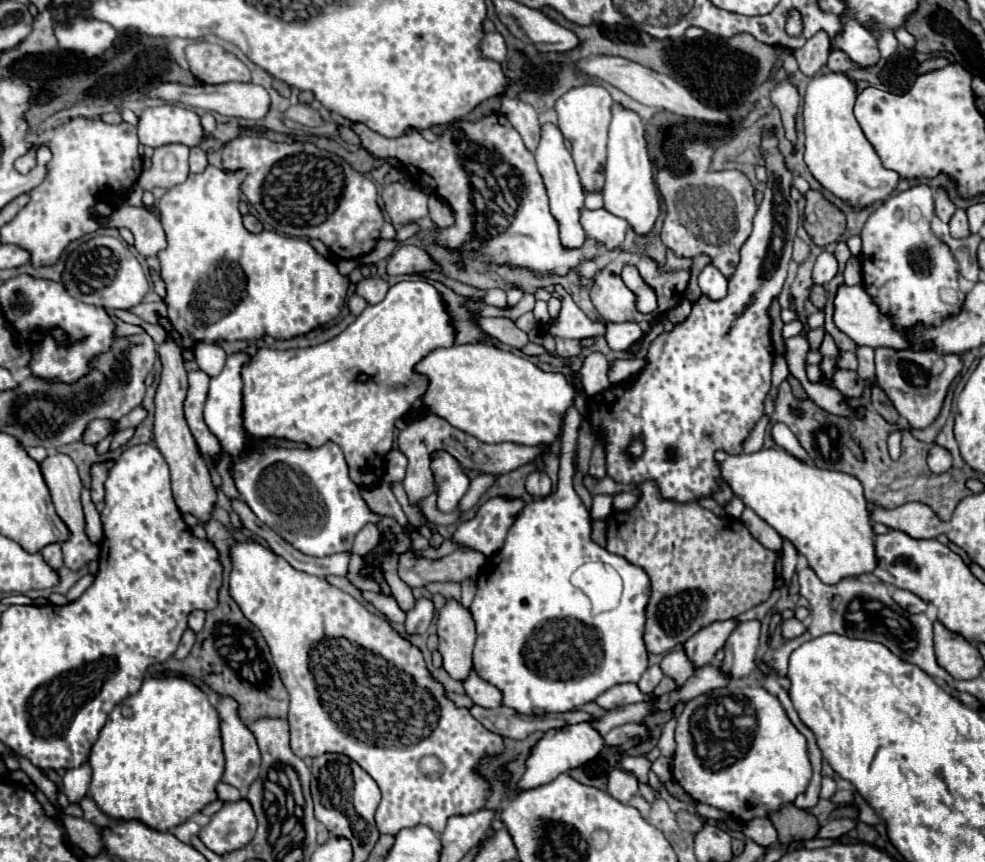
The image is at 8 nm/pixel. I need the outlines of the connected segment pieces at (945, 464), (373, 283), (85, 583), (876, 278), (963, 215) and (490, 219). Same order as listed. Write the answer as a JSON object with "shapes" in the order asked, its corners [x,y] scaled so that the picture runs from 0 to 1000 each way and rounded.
{"shapes":[[[[947,517],[945,520],[945,524],[943,524],[943,531],[941,531],[941,536],[943,536],[943,543],[945,543],[945,548],[949,548],[949,550],[957,550],[957,548],[961,548],[963,543],[965,543],[965,527],[959,522],[959,520],[955,520],[955,517]]],[[[371,323],[362,329],[362,341],[369,343],[375,353],[385,353],[395,339],[395,327],[387,323]]],[[[89,666],[83,669],[73,682],[68,687],[68,696],[76,697],[84,689],[84,687],[94,676],[95,669]]],[[[931,213],[921,223],[909,225],[894,234],[894,239],[882,251],[874,267],[874,316],[876,332],[880,341],[890,353],[892,362],[898,364],[909,383],[925,385],[933,374],[939,378],[952,378],[963,367],[976,362],[976,353],[980,350],[980,341],[974,334],[974,313],[972,302],[968,299],[961,283],[945,267],[945,255],[949,253],[947,241],[947,220],[943,216]]],[[[972,244],[968,248],[968,255],[963,258],[963,267],[968,276],[980,276],[984,274],[984,255],[982,255],[982,246],[980,244]]],[[[496,132],[484,142],[460,142],[444,165],[434,165],[423,153],[413,153],[407,160],[391,160],[371,144],[358,144],[356,148],[366,160],[369,172],[379,181],[403,183],[423,211],[434,211],[458,239],[462,262],[446,267],[444,278],[454,288],[482,285],[507,306],[519,304],[539,311],[545,318],[555,318],[557,313],[576,318],[592,299],[608,299],[635,276],[635,255],[618,248],[614,241],[592,244],[590,260],[596,269],[596,281],[586,290],[570,288],[565,258],[557,246],[543,183],[511,132]]]]}

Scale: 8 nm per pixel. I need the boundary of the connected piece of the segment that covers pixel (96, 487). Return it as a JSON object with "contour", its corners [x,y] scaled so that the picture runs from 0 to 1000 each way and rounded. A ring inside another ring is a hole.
{"contour":[[[107,534],[107,536],[96,536],[92,541],[92,580],[96,585],[107,580],[107,557],[109,557],[115,538],[117,538],[117,534]]]}

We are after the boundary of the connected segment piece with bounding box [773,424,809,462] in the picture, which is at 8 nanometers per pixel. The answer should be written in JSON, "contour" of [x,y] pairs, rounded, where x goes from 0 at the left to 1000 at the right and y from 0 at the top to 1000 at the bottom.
{"contour":[[[787,492],[785,494],[785,510],[789,513],[789,517],[797,520],[801,527],[805,527],[807,531],[819,536],[821,534],[821,527],[817,524],[817,520],[813,520],[811,510],[807,508],[807,503],[797,494],[797,492]]]}

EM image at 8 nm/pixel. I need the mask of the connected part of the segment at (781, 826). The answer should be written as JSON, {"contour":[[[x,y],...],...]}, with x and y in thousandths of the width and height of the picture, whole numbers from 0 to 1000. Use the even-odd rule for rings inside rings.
{"contour":[[[797,933],[793,940],[783,942],[781,951],[791,965],[793,979],[801,979],[805,974],[821,974],[829,968],[831,961],[829,949],[823,942],[809,937],[807,933]]]}

